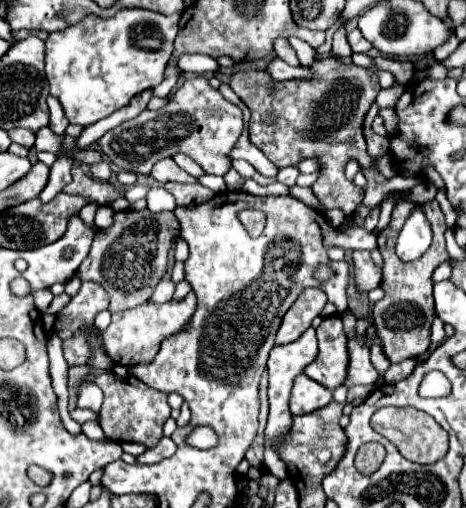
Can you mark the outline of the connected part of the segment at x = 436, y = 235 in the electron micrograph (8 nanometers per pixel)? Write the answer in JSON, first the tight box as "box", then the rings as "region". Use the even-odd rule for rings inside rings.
{"box":[373,199,449,363],"region":[[[399,199],[395,209],[393,209],[393,215],[391,215],[391,221],[389,225],[379,233],[379,251],[383,255],[383,291],[385,291],[385,297],[381,301],[377,301],[373,305],[373,319],[375,319],[375,325],[377,325],[377,333],[381,337],[381,343],[383,343],[383,349],[385,349],[385,355],[389,357],[391,363],[399,363],[403,359],[409,359],[409,357],[421,357],[427,349],[429,349],[429,335],[431,335],[431,323],[435,319],[435,303],[433,303],[433,271],[449,259],[449,253],[445,249],[445,229],[447,229],[447,223],[445,223],[445,215],[439,207],[437,201],[429,201],[429,203],[413,203],[407,199]],[[415,207],[421,207],[421,211],[425,213],[431,229],[433,229],[433,241],[431,241],[431,247],[415,261],[411,263],[405,263],[397,257],[395,253],[395,243],[397,243],[397,235],[403,227],[403,223],[407,221],[407,217],[411,215],[411,211]]]}

